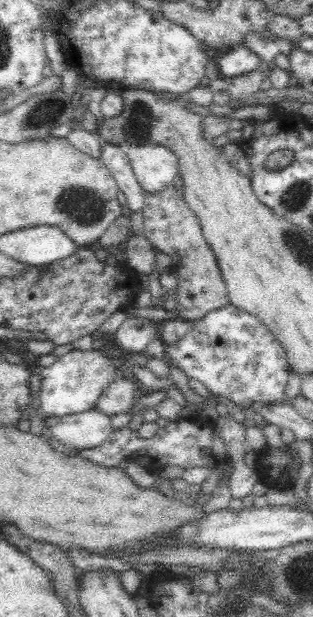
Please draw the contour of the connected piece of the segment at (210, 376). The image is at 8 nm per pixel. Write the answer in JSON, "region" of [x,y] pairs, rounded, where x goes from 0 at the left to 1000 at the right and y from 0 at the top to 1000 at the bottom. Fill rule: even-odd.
{"region":[[[741,491],[617,520],[610,533],[569,554],[527,559],[527,577],[546,593],[575,596],[604,614],[639,618],[671,635],[732,645],[770,663],[805,653],[927,655],[907,648],[907,630],[930,605],[907,562],[847,525]]]}

